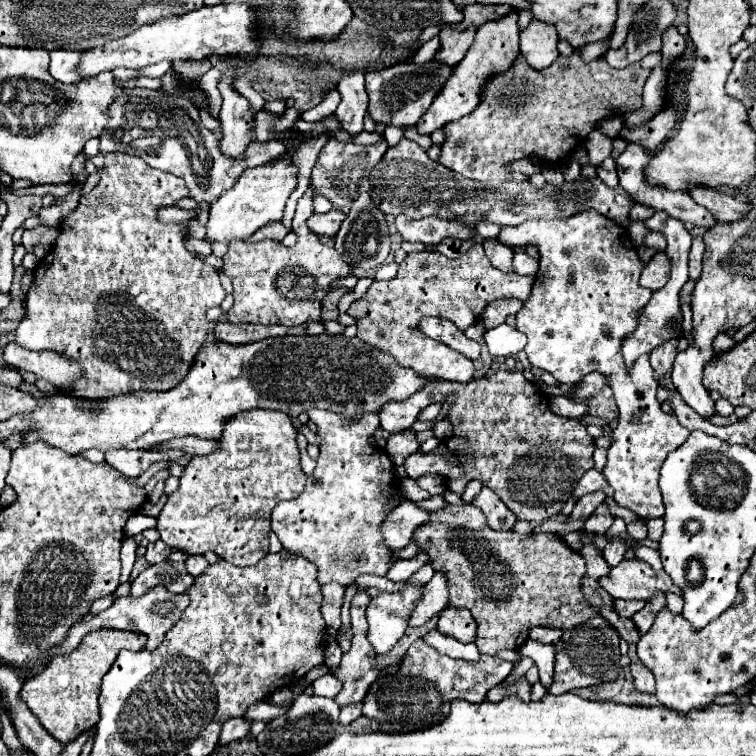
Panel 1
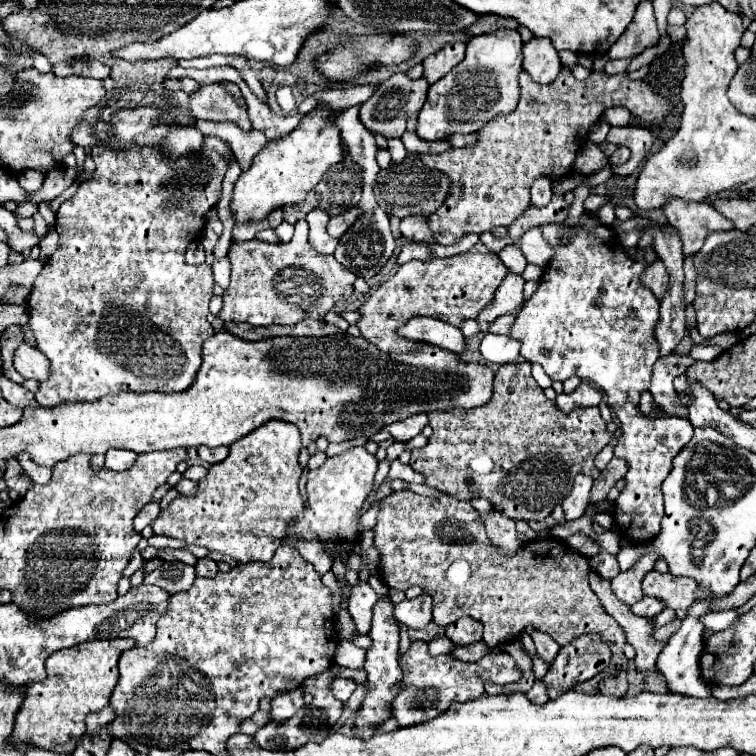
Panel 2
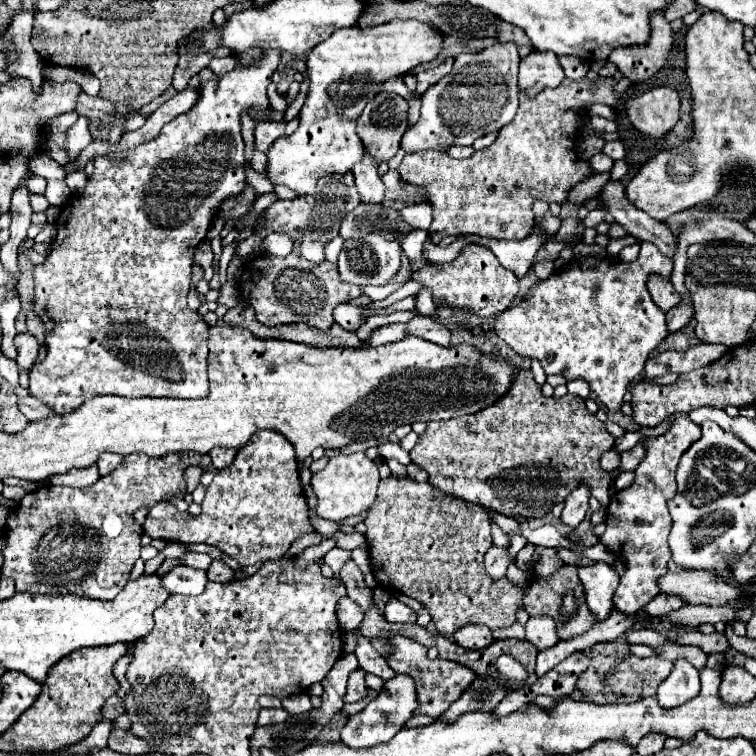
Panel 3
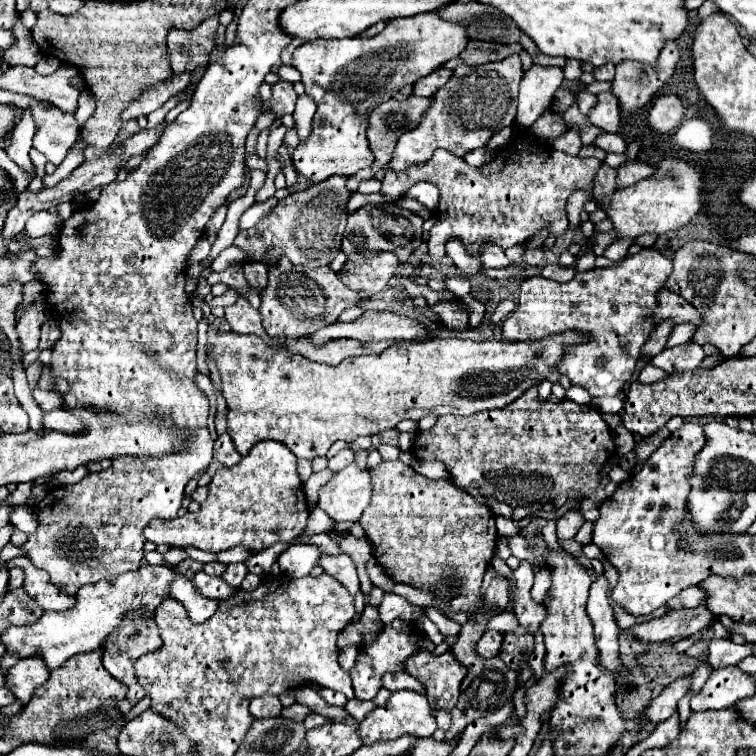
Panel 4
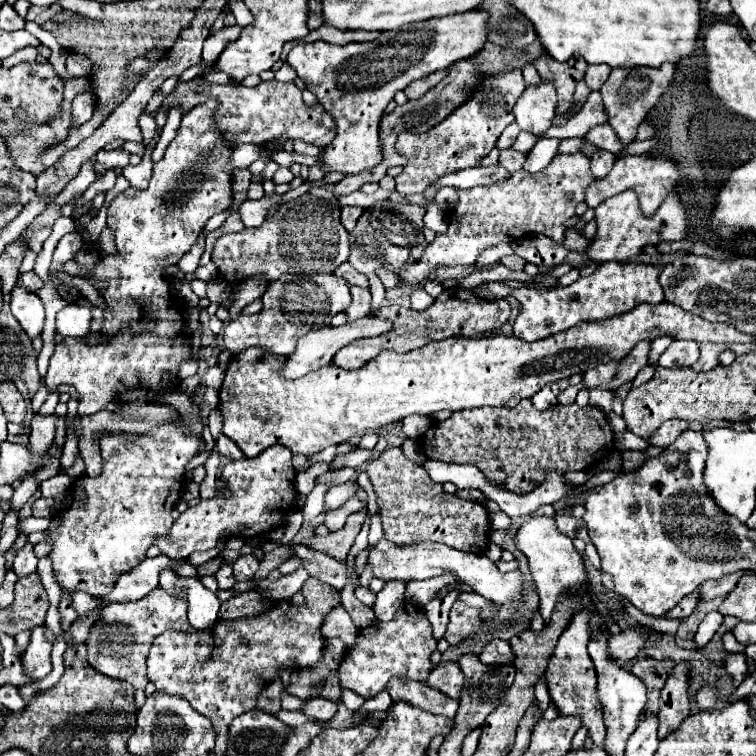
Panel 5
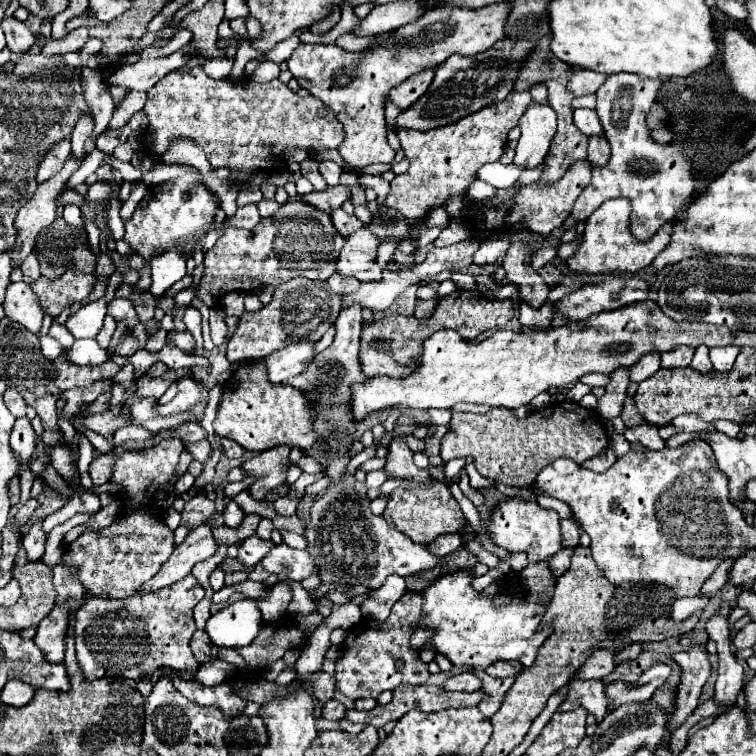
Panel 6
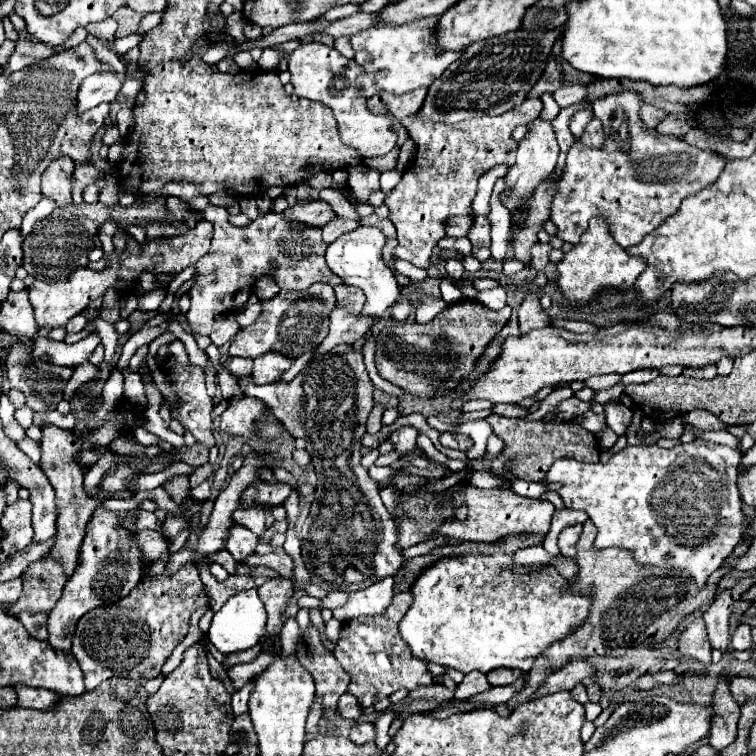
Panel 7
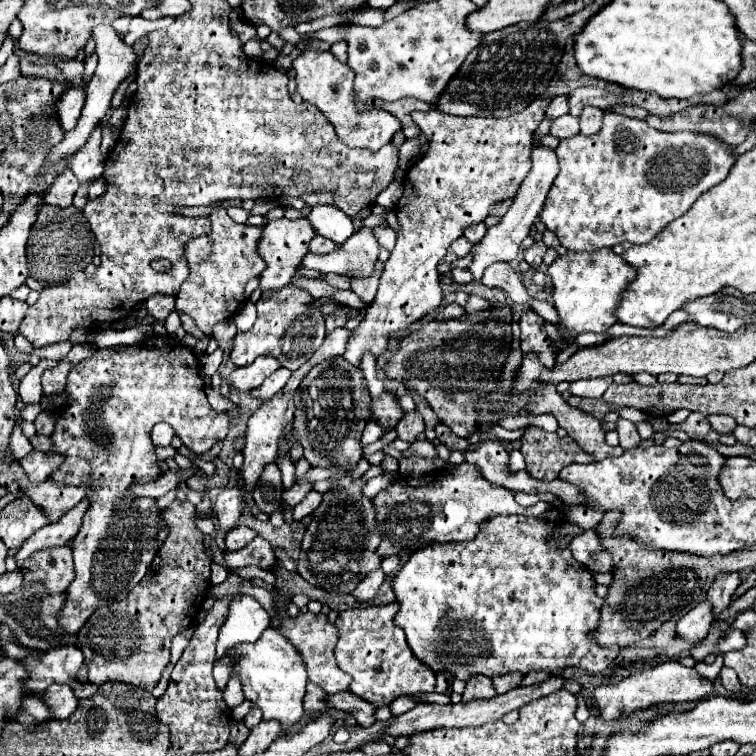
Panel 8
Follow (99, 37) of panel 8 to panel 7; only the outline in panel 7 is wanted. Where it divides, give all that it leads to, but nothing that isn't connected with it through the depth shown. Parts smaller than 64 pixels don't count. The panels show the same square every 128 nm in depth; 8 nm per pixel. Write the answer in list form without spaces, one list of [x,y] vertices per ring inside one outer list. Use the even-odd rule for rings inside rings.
[[[106,18],[102,22],[96,22],[96,24],[88,24],[86,30],[94,36],[100,36],[100,38],[106,38],[106,40],[114,40],[114,32],[116,32],[116,22],[112,18]]]

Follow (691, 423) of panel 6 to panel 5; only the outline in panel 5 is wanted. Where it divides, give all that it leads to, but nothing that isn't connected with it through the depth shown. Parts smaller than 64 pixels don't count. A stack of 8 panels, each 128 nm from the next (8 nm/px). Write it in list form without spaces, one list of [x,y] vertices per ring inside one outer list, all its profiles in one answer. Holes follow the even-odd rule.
[[[668,420],[668,422],[664,422],[664,424],[648,438],[648,442],[650,442],[650,446],[666,448],[666,446],[670,446],[670,444],[678,438],[678,434],[684,432],[686,428],[688,428],[688,424],[686,424],[684,420]]]

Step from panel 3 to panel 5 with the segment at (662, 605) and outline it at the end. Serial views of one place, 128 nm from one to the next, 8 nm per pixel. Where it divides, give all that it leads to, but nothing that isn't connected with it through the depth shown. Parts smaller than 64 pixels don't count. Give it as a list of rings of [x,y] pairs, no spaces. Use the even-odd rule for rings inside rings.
[[[734,572],[734,574],[728,574],[724,578],[720,578],[720,580],[708,580],[708,582],[700,584],[700,588],[696,590],[700,594],[700,602],[708,602],[712,598],[726,596],[726,592],[730,592],[736,586],[736,582],[742,574],[744,572]]]

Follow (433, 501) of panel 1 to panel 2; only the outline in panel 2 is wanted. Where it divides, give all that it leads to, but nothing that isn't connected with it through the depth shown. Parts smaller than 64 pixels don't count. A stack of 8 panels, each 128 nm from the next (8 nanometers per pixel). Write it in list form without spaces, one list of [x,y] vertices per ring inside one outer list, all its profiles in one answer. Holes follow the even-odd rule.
[[[376,501],[360,518],[360,532],[371,530],[376,524],[376,517],[380,510],[380,501]]]

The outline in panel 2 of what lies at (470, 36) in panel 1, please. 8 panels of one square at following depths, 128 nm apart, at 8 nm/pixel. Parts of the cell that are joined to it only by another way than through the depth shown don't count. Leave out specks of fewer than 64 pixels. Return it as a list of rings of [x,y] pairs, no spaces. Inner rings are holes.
[[[464,40],[444,44],[436,54],[432,54],[432,56],[428,56],[424,60],[426,80],[430,84],[434,84],[442,76],[446,76],[456,64],[460,64],[464,60],[464,52],[466,52],[466,42]]]

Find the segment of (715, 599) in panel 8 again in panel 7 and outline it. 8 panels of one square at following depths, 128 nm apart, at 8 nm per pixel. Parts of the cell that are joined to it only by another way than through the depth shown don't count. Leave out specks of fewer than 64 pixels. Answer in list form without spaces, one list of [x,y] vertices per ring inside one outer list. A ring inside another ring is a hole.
[[[724,590],[712,606],[702,614],[706,622],[706,630],[710,636],[710,642],[730,642],[730,632],[728,632],[728,620],[732,614],[732,596],[730,590]]]

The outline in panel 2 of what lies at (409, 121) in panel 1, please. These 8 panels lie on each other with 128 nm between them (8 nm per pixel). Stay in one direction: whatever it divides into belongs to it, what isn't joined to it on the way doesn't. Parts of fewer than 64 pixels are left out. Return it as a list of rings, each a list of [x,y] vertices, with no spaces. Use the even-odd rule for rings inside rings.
[[[406,72],[392,74],[388,80],[380,82],[376,86],[376,92],[362,104],[362,108],[360,108],[360,120],[362,120],[362,124],[370,132],[384,134],[386,138],[390,138],[390,136],[398,136],[400,138],[404,134],[404,124],[406,124],[408,116],[418,114],[420,108],[424,106],[428,88],[430,88],[430,84],[428,84],[428,80],[424,80],[424,76],[412,80],[412,78],[408,78]]]

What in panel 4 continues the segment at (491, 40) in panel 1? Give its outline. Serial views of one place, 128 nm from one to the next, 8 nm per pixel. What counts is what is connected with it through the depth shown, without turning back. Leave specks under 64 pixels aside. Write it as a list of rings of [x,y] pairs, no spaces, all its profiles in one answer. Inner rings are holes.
[[[518,54],[498,62],[488,62],[484,66],[456,66],[448,84],[444,84],[444,88],[440,88],[436,96],[430,98],[432,102],[420,124],[398,138],[390,166],[394,170],[406,170],[410,164],[422,164],[430,160],[436,148],[444,148],[456,156],[464,156],[474,148],[482,148],[494,132],[512,126],[517,114],[520,78],[522,64]]]

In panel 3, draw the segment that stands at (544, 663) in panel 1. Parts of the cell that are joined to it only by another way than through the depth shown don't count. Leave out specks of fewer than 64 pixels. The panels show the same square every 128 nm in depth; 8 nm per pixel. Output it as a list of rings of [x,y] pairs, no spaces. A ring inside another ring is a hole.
[[[548,616],[542,618],[530,618],[526,624],[526,638],[528,642],[532,642],[538,650],[546,650],[552,648],[560,642],[560,638],[556,636],[556,626],[554,620]]]

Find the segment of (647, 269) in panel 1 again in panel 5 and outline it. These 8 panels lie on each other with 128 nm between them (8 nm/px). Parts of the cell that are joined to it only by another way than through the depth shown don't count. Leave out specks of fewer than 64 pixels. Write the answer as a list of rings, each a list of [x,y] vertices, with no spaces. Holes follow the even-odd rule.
[[[662,302],[656,306],[640,304],[634,314],[626,312],[622,316],[602,320],[602,322],[580,322],[570,330],[552,334],[538,342],[526,342],[516,336],[484,336],[484,338],[462,338],[452,336],[438,342],[430,342],[424,348],[410,350],[404,354],[384,350],[380,356],[364,364],[358,370],[344,370],[334,364],[320,368],[318,372],[306,374],[298,380],[284,380],[280,376],[280,368],[284,368],[286,356],[276,356],[266,348],[246,348],[240,354],[232,354],[224,384],[220,390],[220,408],[224,416],[222,432],[234,440],[240,450],[254,458],[262,450],[274,444],[282,444],[292,450],[292,454],[314,456],[322,452],[330,444],[348,442],[354,436],[364,436],[378,428],[384,428],[392,422],[398,422],[410,414],[424,414],[432,416],[438,410],[468,410],[468,408],[482,408],[482,406],[516,406],[522,398],[532,398],[542,386],[558,382],[560,378],[568,378],[572,374],[580,374],[586,368],[592,368],[598,362],[608,362],[610,358],[616,360],[626,356],[640,340],[654,340],[660,336],[672,336],[678,340],[694,340],[698,344],[704,342],[750,342],[752,336],[738,332],[732,324],[714,324],[696,316],[688,310],[672,302]]]

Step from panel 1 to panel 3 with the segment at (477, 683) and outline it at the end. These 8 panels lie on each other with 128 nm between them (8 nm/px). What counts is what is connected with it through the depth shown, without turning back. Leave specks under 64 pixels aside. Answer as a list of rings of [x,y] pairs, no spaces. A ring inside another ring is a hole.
[[[392,636],[386,640],[394,652],[390,654],[390,658],[412,658],[412,678],[416,682],[418,688],[418,708],[416,708],[416,716],[430,716],[430,718],[440,718],[452,702],[456,702],[460,698],[460,694],[472,684],[472,680],[476,678],[474,670],[470,670],[468,666],[462,666],[458,662],[452,660],[430,660],[426,656],[426,646],[418,644],[416,640],[408,638],[408,636]],[[502,654],[496,660],[496,670],[498,670],[500,678],[506,680],[506,682],[518,682],[520,684],[520,682],[524,682],[528,678],[526,668],[518,660],[514,660],[512,656],[508,656],[508,654]]]

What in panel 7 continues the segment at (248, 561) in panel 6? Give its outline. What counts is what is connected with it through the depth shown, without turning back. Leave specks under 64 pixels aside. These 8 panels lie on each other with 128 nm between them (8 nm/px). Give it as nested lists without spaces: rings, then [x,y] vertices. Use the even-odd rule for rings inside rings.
[[[234,526],[230,532],[226,550],[234,556],[236,562],[244,562],[248,556],[252,556],[252,552],[256,550],[256,544],[258,544],[258,536],[252,530],[244,526]]]

